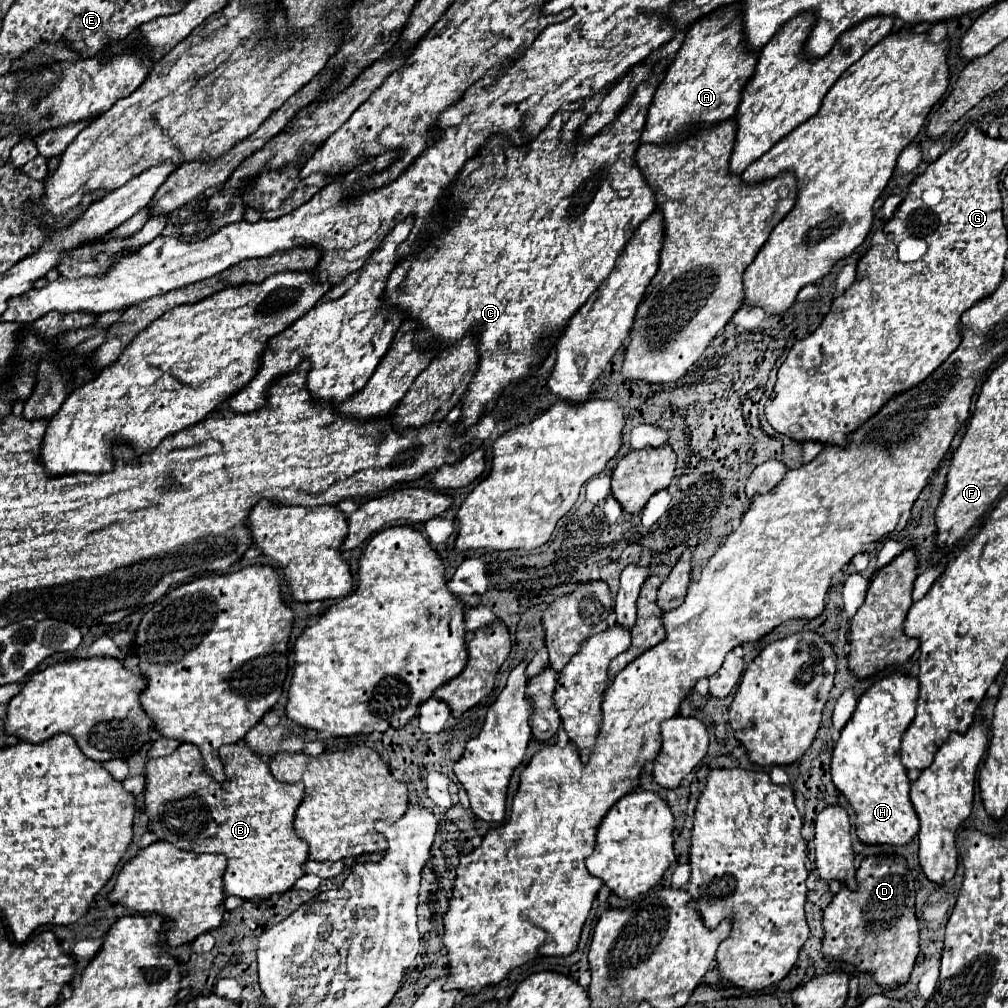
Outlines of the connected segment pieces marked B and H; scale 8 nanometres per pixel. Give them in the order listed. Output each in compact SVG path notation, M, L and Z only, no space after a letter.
M181 743L171 755L167 757L157 757L157 759L151 759L147 761L145 765L145 791L141 793L141 799L143 799L143 811L147 815L161 815L157 821L149 821L149 831L155 833L159 837L159 841L165 841L165 843L171 843L183 851L193 851L193 853L217 853L217 855L225 855L227 857L227 871L223 875L223 891L225 895L237 895L237 897L243 897L243 899L267 899L271 895L277 895L277 893L285 893L287 889L293 887L293 883L303 875L301 871L301 865L307 861L307 843L305 841L299 841L299 837L295 835L293 831L293 815L295 815L295 809L297 805L301 803L303 799L303 785L285 785L285 783L279 783L273 779L267 763L251 753L249 749L249 769L235 769L223 783L217 783L213 777L209 777L207 773L203 773L203 767L201 767L201 755L199 755L199 749L191 743Z
M893 671L875 681L857 703L853 717L841 731L831 759L831 777L835 787L853 805L857 823L855 831L863 843L909 843L917 829L917 813L909 799L909 775L901 765L899 743L915 717L919 681L903 671Z

